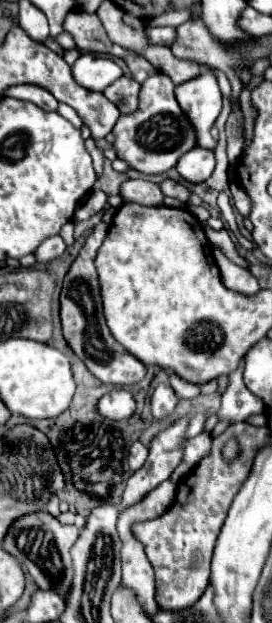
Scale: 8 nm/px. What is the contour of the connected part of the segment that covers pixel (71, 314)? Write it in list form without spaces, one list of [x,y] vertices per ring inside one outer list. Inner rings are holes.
[[[100,223],[94,227],[92,235],[86,239],[84,247],[80,249],[78,257],[74,259],[70,271],[64,277],[62,293],[60,293],[60,321],[62,321],[62,333],[64,339],[68,341],[70,349],[84,361],[88,371],[98,377],[106,385],[120,385],[128,387],[144,379],[146,367],[142,361],[136,361],[132,353],[126,353],[118,341],[114,341],[102,313],[102,299],[100,299],[100,283],[98,283],[98,273],[94,267],[96,253],[108,233],[108,225]]]

